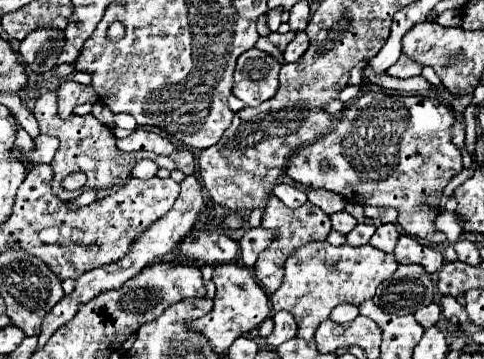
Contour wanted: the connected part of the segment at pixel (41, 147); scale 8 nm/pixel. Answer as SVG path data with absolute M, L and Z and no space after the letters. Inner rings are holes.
M38 135L34 139L34 149L28 155L28 161L32 165L36 163L50 163L54 159L54 153L58 149L58 139L56 137L48 137L48 135Z

